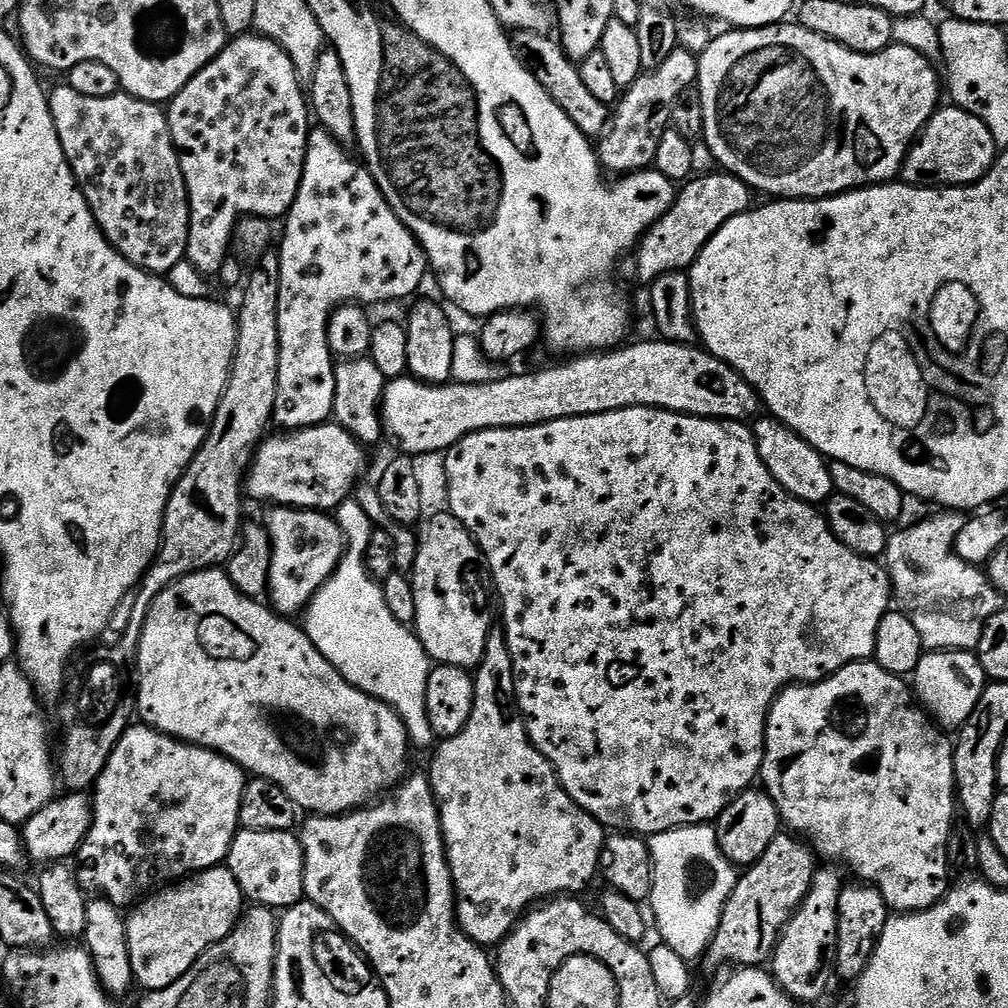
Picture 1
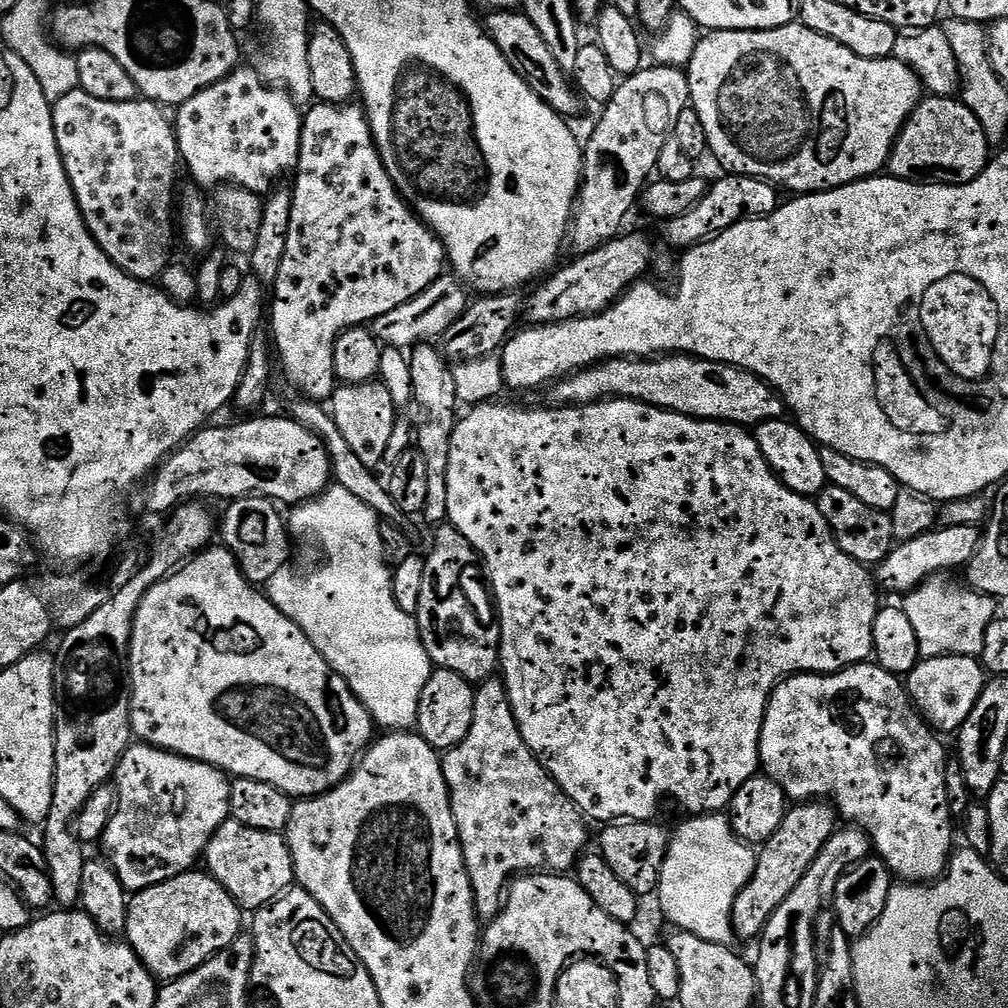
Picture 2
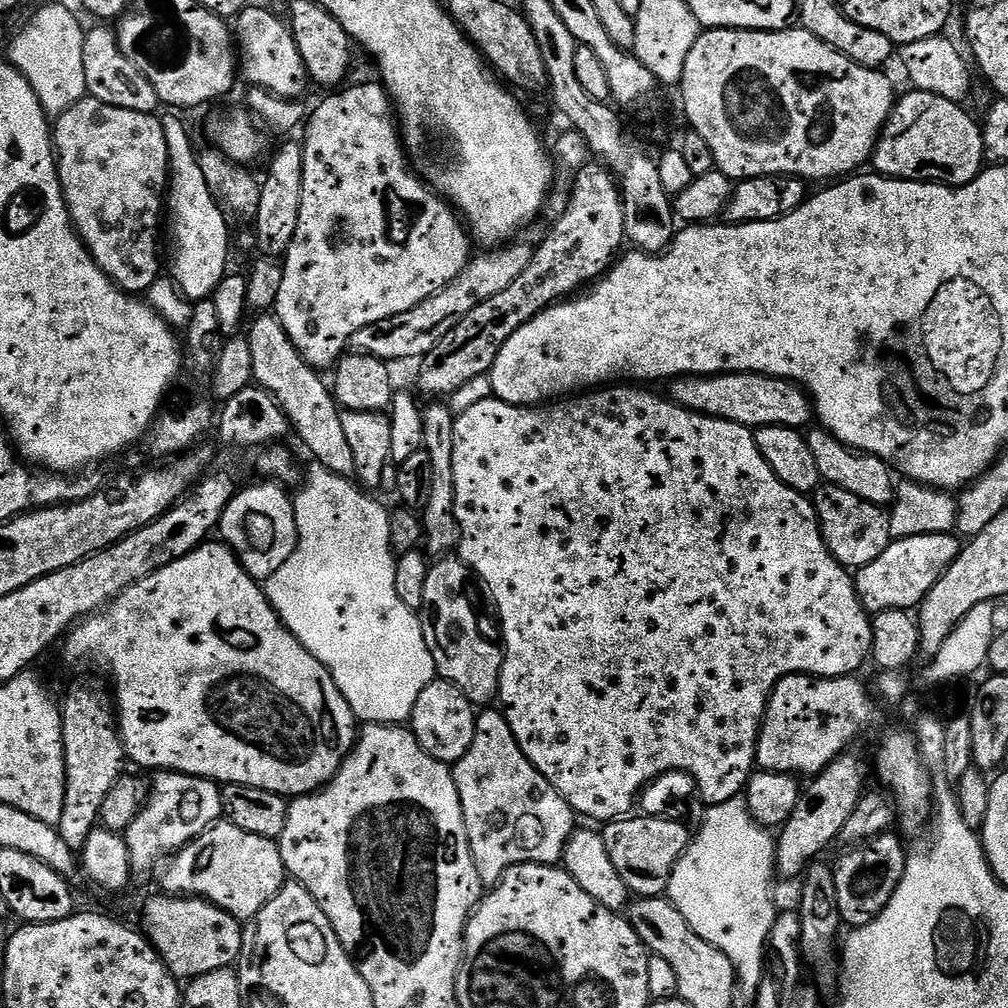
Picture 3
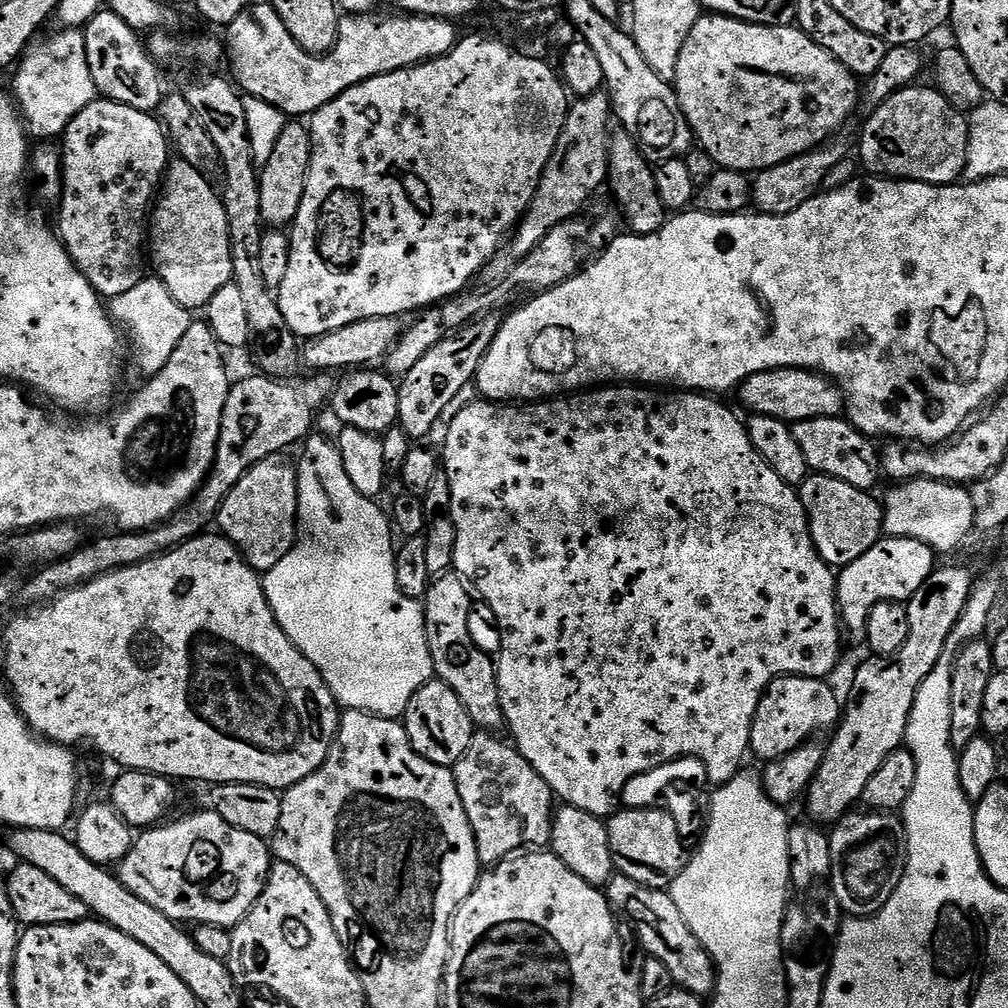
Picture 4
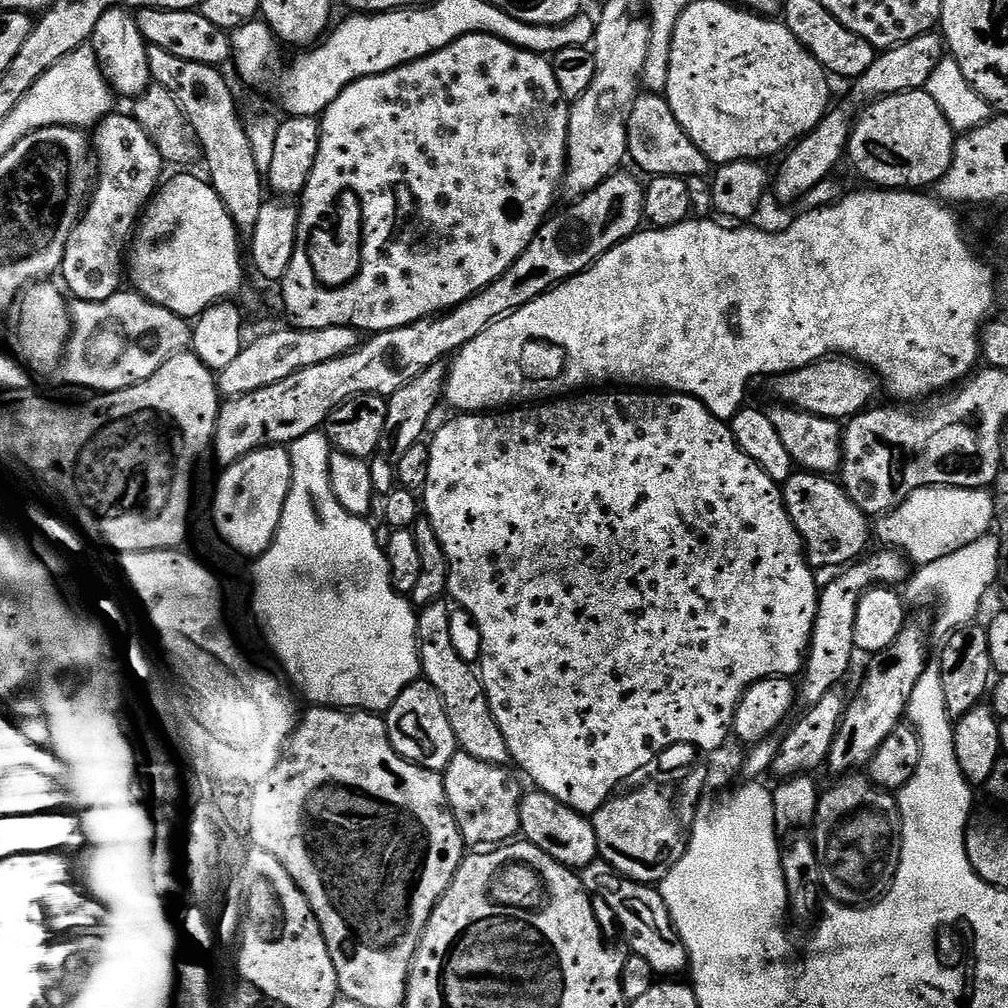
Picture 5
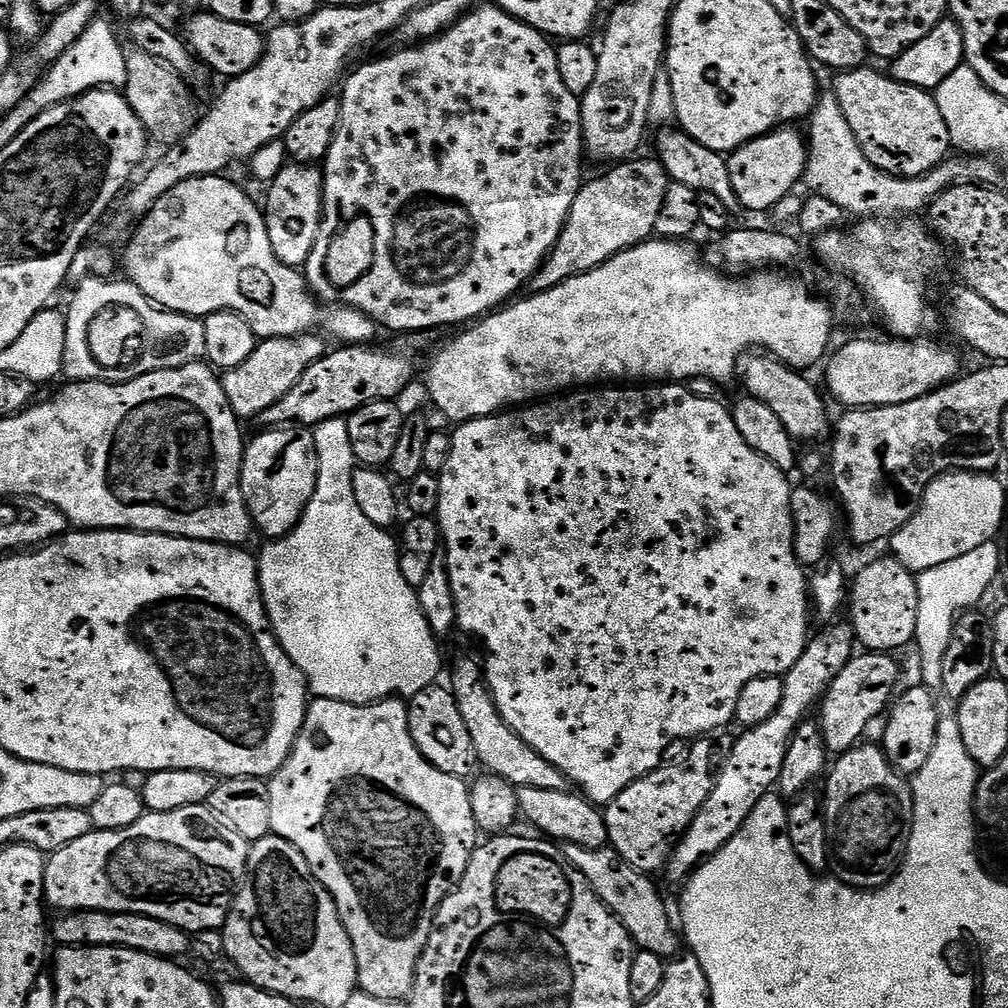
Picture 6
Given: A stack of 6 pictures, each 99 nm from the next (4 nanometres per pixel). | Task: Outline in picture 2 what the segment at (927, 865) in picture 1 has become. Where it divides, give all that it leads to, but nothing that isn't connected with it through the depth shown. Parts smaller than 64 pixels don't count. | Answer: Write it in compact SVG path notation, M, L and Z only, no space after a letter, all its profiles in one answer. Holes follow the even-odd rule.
M875 662L855 664L843 668L840 672L831 674L797 674L789 676L776 685L768 698L768 708L764 711L764 725L760 731L760 762L763 775L769 776L787 794L792 802L830 802L845 821L851 822L857 828L863 828L872 840L875 855L883 860L893 877L904 882L927 885L944 875L952 848L952 816L954 810L946 798L946 766L950 759L949 753L944 753L944 744L935 731L930 730L923 716L916 711L912 697L908 695L905 681L893 672L887 672Z

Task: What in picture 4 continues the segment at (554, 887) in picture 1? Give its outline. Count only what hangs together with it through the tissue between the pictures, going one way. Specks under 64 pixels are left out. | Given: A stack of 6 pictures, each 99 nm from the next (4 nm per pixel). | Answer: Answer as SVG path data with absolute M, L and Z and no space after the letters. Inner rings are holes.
M480 730L473 735L466 754L454 766L454 775L466 818L470 818L470 830L478 850L481 865L495 866L501 860L519 853L521 850L544 850L552 843L552 822L554 819L554 793L526 762L526 758L507 739L499 740L499 735L488 730Z

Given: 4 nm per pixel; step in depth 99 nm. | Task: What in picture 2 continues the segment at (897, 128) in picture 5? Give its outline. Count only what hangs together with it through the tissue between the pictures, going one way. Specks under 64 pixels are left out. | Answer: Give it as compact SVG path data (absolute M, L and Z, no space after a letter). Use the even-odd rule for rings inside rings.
M929 95L921 99L920 105L912 111L910 118L900 131L900 137L892 148L886 168L891 175L898 180L914 180L917 182L931 182L933 184L968 184L988 164L990 159L990 147L975 117L965 104L959 99L946 96Z

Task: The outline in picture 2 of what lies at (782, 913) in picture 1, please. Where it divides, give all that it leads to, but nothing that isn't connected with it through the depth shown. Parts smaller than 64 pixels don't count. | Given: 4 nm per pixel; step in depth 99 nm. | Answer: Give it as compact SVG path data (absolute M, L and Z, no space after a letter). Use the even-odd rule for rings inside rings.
M800 802L789 807L782 826L759 849L752 881L741 890L732 907L732 930L739 939L741 936L752 940L767 929L774 910L786 902L790 890L802 882L802 874L806 874L810 862L818 858L818 850L838 831L836 820L838 813L828 802Z

